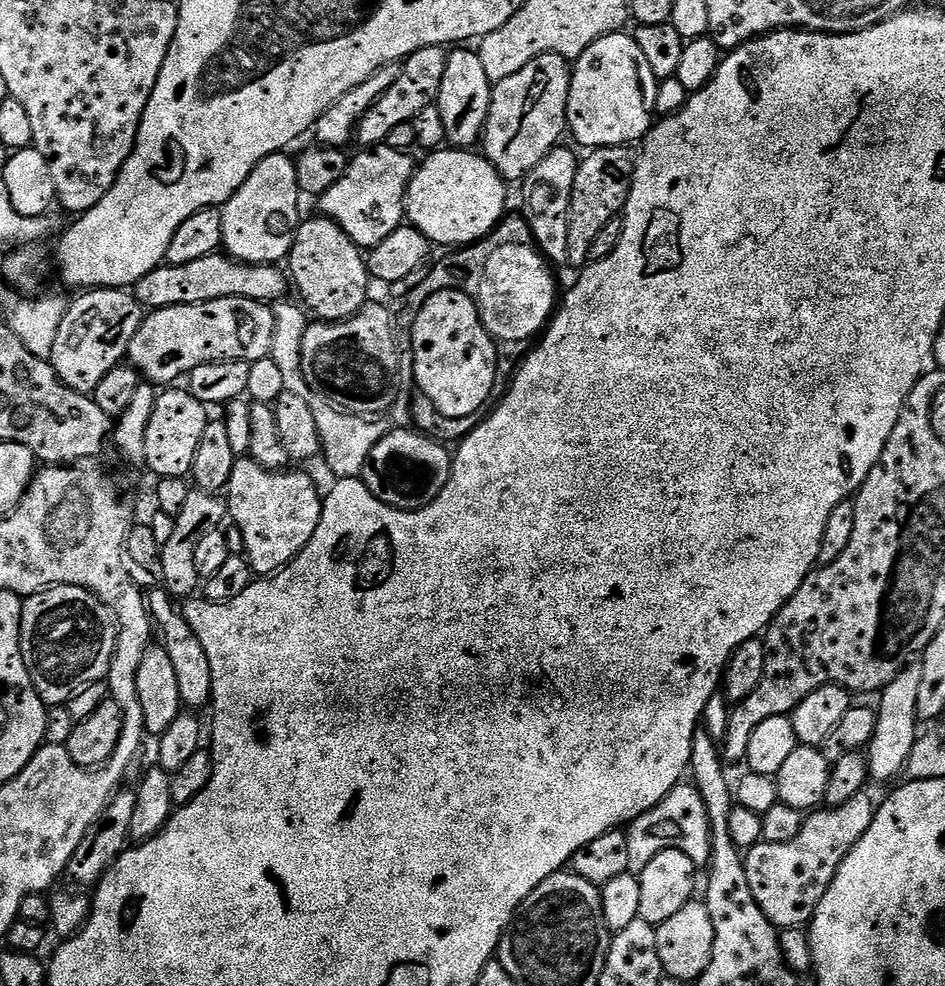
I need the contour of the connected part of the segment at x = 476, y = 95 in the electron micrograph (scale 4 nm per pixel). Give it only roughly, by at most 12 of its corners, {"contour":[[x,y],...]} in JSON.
{"contour":[[448,52],[435,103],[456,150],[481,143],[494,87],[480,52]]}

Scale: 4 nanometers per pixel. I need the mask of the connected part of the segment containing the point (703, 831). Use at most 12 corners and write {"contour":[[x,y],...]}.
{"contour":[[681,782],[627,825],[630,869],[667,848],[712,858],[702,794]]}

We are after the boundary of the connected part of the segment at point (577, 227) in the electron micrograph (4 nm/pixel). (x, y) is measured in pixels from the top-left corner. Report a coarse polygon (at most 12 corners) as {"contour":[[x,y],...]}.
{"contour":[[598,148],[580,160],[568,211],[568,264],[583,269],[628,203],[637,157]]}

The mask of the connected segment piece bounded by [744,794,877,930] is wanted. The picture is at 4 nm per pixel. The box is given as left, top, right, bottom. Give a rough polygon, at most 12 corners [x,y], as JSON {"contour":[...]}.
{"contour":[[868,794],[805,815],[744,865],[777,929],[804,928],[866,834]]}

